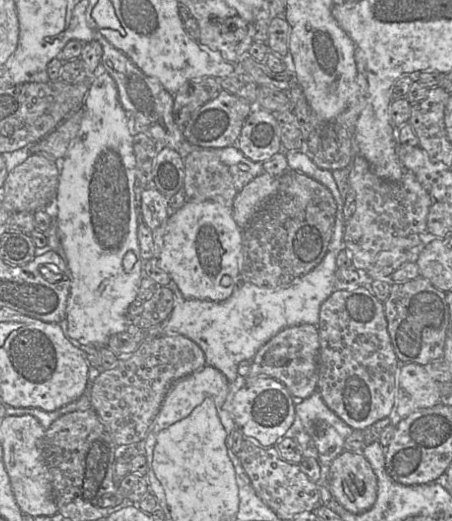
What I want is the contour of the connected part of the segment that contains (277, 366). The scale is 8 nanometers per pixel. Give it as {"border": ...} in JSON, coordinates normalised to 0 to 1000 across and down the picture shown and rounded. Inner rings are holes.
{"border":[[[664,622],[635,628],[586,660],[555,691],[549,727],[593,722],[619,731],[644,756],[650,774],[688,760],[701,749],[704,733],[706,637],[704,626]]]}

